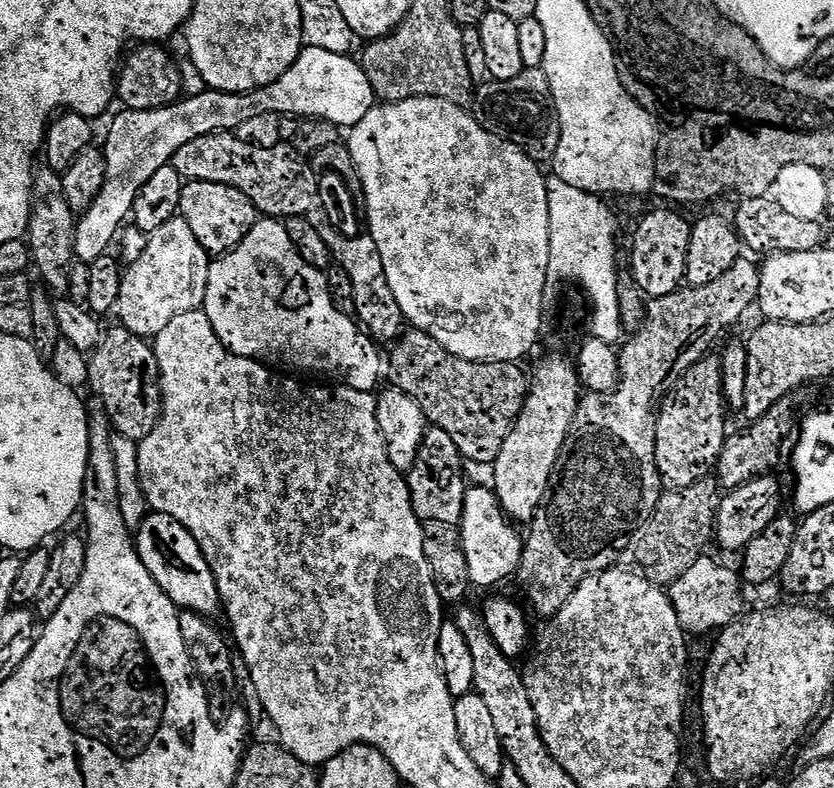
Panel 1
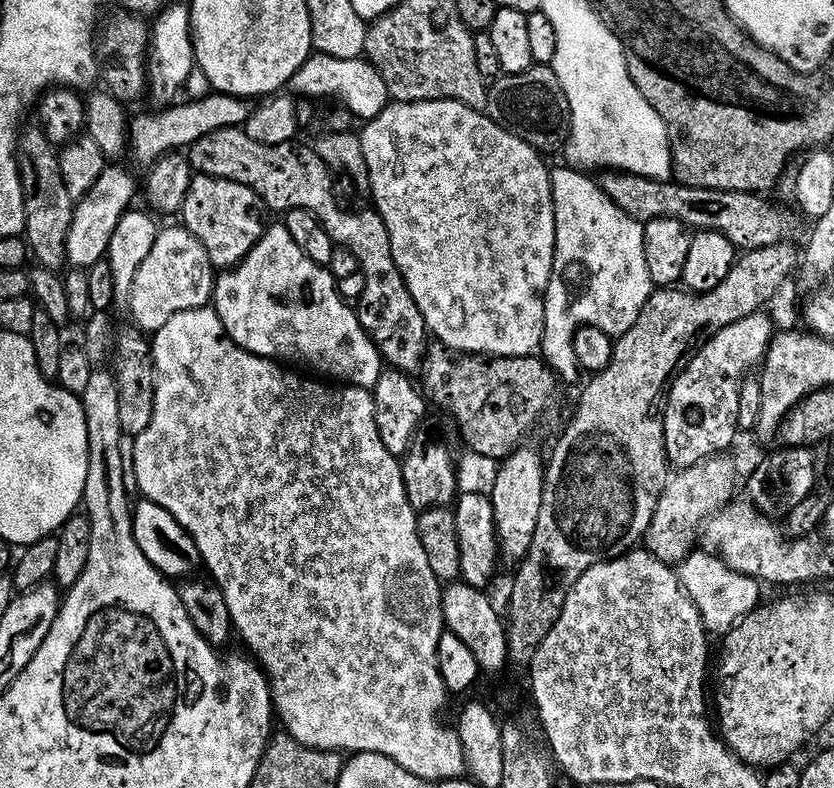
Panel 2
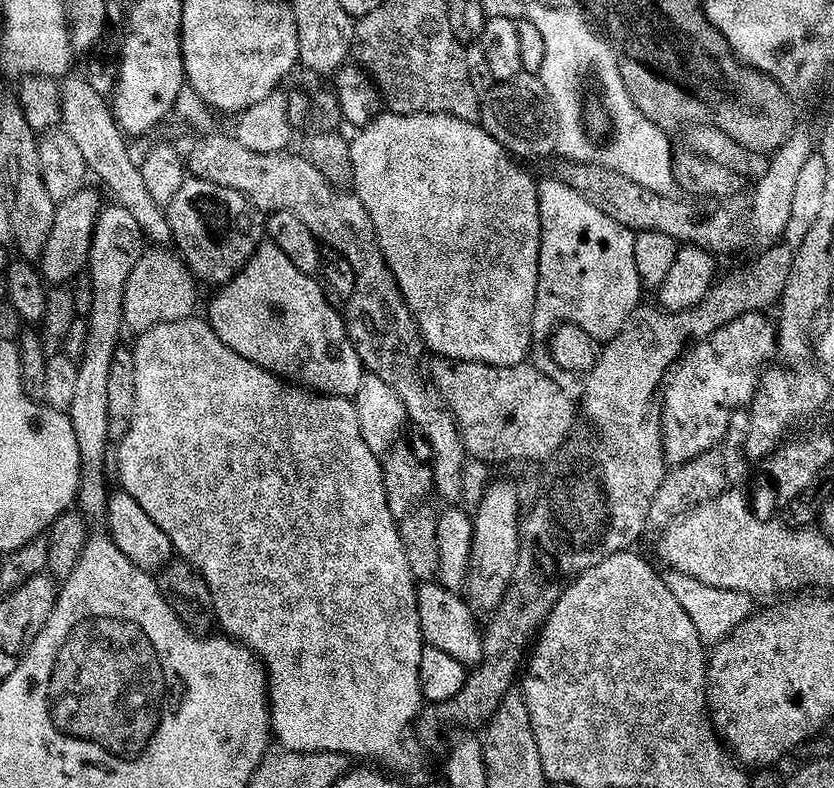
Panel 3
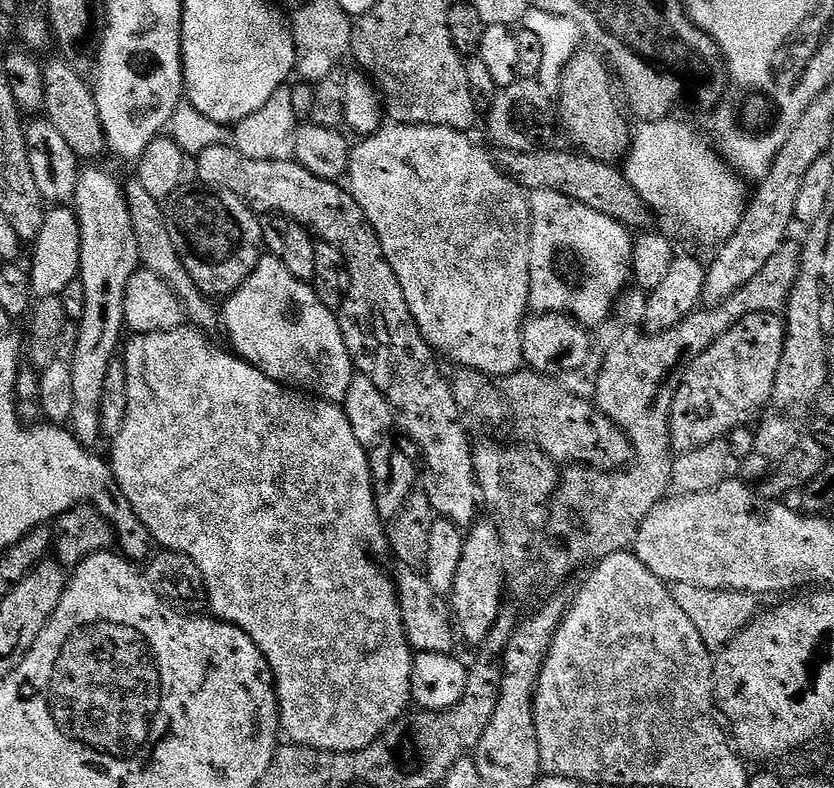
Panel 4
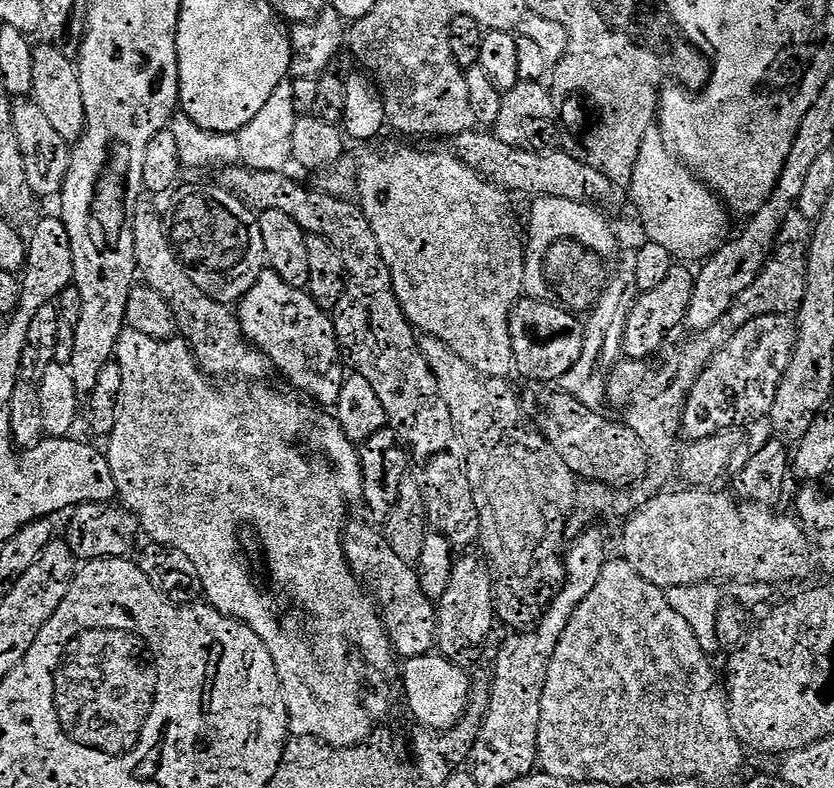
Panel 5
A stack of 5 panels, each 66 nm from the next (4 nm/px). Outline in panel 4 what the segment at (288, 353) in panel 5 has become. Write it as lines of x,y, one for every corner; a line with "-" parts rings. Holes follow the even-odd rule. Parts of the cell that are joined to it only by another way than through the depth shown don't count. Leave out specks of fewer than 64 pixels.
264,254
250,278
246,278
238,290
231,292
223,304
222,328
228,331
228,340
232,343
230,348
235,355
262,370
266,378
285,388
295,388
310,396
317,396
320,400
328,400
331,404
343,405
354,377
354,365
342,338
337,313
322,306
309,281
296,278
276,256

